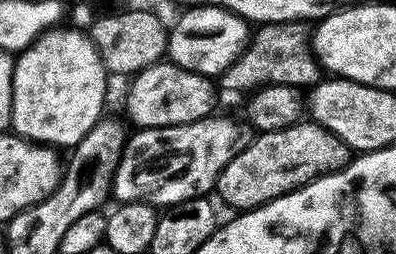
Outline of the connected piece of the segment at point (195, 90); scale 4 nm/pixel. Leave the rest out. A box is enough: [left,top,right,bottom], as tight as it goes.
[129,60,218,127]

